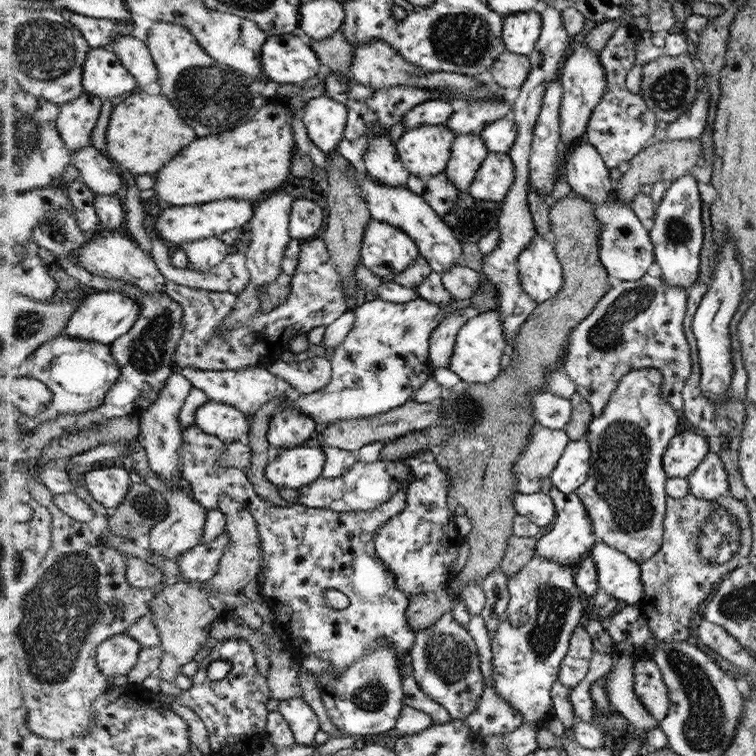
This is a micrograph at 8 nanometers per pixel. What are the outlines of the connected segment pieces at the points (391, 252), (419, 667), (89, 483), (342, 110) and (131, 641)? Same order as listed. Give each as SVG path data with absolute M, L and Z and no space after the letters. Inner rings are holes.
M370 219L362 237L361 262L376 275L389 279L415 264L420 254L415 239L392 223Z
M448 611L442 615L435 626L421 632L415 632L415 648L412 648L410 668L419 687L434 702L439 702L451 715L452 719L465 720L476 712L482 694L482 674L478 644Z
M98 467L83 477L90 494L110 511L124 504L132 486L130 472L123 467Z
M326 95L310 97L300 108L310 141L319 150L330 155L336 148L334 142L343 141L347 126L347 107Z
M122 633L108 639L99 648L100 669L106 676L129 674L139 664L141 652L145 647L130 633Z

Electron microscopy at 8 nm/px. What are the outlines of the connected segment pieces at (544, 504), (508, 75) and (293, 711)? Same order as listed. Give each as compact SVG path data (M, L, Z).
M538 491L534 494L519 494L512 497L518 514L527 516L534 524L548 529L556 518L556 507L550 495Z
M507 48L500 53L499 60L496 60L490 68L490 74L494 82L506 88L520 88L528 78L532 70L531 60L527 55L516 54Z
M291 698L279 701L277 711L288 721L297 745L316 746L316 732L320 727L315 707L304 700Z

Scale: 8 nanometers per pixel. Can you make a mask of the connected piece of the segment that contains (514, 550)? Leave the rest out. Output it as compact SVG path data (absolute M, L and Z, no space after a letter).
M516 534L508 539L507 554L503 558L501 570L507 578L512 578L520 572L526 563L535 556L536 537L521 537Z

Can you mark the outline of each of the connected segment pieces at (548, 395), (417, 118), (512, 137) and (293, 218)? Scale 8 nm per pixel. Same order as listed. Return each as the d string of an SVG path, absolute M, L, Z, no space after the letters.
M530 390L528 397L535 404L533 415L536 424L548 427L550 430L565 430L572 415L570 399L556 396L548 390L546 392Z
M444 99L418 104L410 112L404 114L404 118L402 118L404 132L424 124L444 124L448 118L451 118L451 114L457 109L457 106L457 103Z
M511 115L495 120L480 132L489 152L507 153L518 141L519 125Z
M297 198L292 203L289 216L289 231L292 239L311 240L319 236L322 221L326 218L326 210L316 202Z

